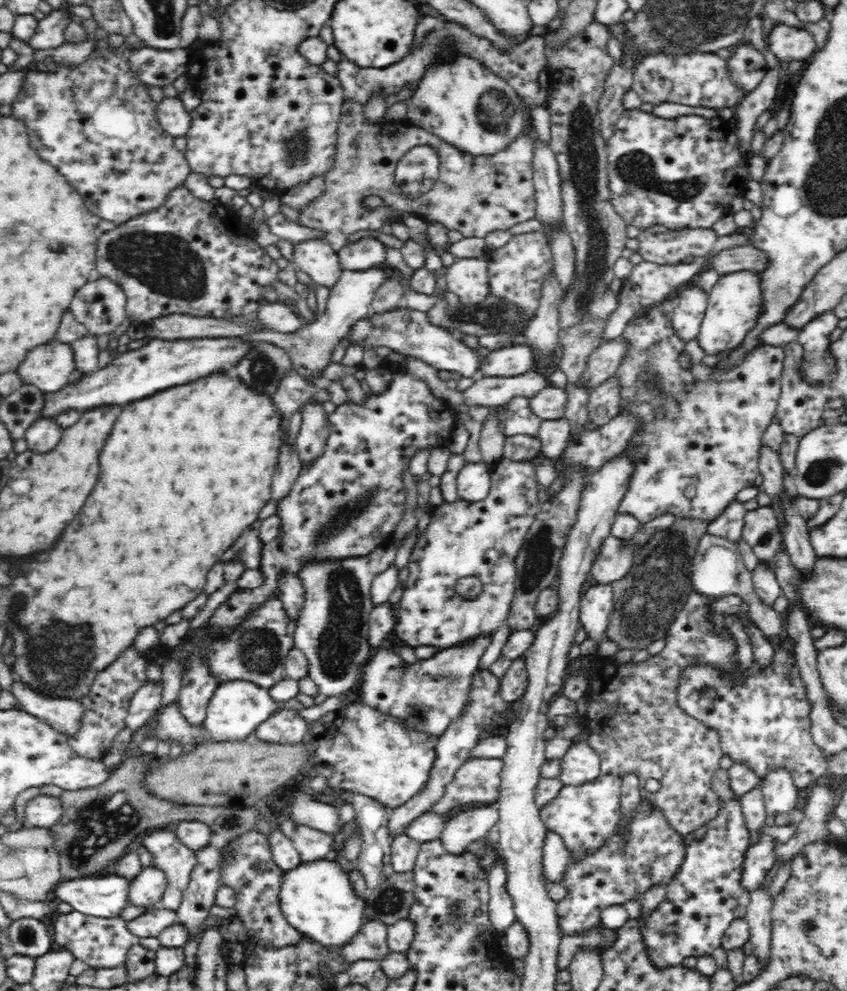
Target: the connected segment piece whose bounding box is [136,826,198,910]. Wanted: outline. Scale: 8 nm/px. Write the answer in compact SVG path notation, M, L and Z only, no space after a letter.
M154 828L140 835L136 844L142 844L150 852L151 864L161 868L167 876L168 888L160 900L164 908L178 908L192 873L198 864L197 851L188 848L176 832L166 828Z

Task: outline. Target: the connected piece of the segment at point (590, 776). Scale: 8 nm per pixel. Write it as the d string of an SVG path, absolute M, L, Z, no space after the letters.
M576 743L561 758L559 777L566 784L584 784L600 776L600 757L586 743Z

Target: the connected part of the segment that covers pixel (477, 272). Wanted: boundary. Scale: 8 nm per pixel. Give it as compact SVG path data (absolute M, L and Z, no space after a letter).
M480 257L455 258L454 263L445 270L447 287L461 296L465 302L482 302L489 294L486 263Z

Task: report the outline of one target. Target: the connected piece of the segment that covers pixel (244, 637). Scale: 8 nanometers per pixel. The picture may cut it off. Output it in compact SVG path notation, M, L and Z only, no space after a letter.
M270 599L265 605L248 622L230 631L229 638L218 643L212 652L213 673L219 682L241 679L268 689L286 678L285 656L295 646L293 633L297 622L288 618L280 599Z

